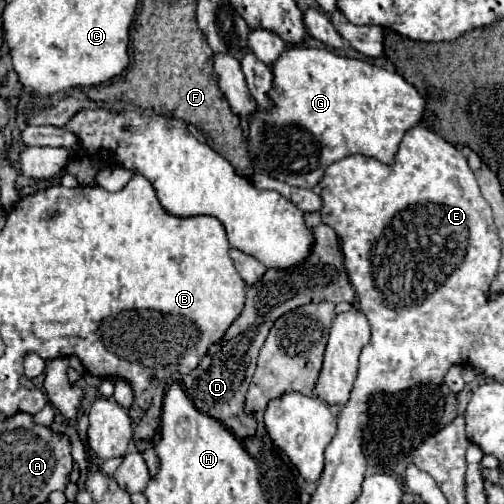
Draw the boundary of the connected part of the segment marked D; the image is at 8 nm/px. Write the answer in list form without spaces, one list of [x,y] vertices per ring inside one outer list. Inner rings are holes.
[[[318,224],[316,228],[312,228],[312,236],[314,236],[314,244],[310,248],[308,258],[302,264],[286,268],[286,270],[268,268],[266,274],[256,284],[246,286],[246,304],[244,304],[242,314],[232,322],[232,326],[222,336],[222,340],[218,340],[214,346],[210,346],[208,354],[200,360],[200,364],[194,372],[190,372],[186,376],[172,374],[158,386],[150,408],[142,416],[140,424],[134,428],[134,440],[152,440],[152,436],[160,428],[164,390],[166,390],[166,384],[172,380],[180,382],[186,388],[186,394],[190,396],[190,400],[194,402],[194,406],[200,412],[222,422],[236,438],[244,440],[248,436],[254,436],[256,418],[252,414],[246,414],[244,400],[246,400],[246,390],[248,390],[254,370],[256,370],[260,348],[264,346],[274,322],[282,314],[286,314],[298,306],[304,306],[304,304],[324,302],[324,300],[328,300],[332,304],[354,302],[354,288],[348,282],[348,274],[342,264],[340,244],[338,244],[334,230],[326,224]]]

